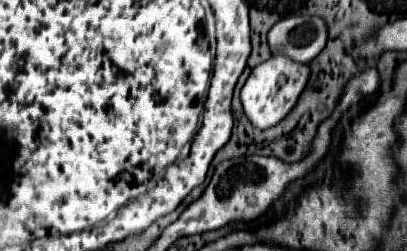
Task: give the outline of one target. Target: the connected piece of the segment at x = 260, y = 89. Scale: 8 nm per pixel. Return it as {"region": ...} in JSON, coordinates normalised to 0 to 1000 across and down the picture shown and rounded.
{"region":[[[666,227],[641,259],[631,259],[592,355],[592,418],[617,498],[627,498],[631,514],[656,514],[681,498],[730,410],[730,386],[749,347],[754,307],[759,307],[759,267],[725,251],[710,227]]]}

